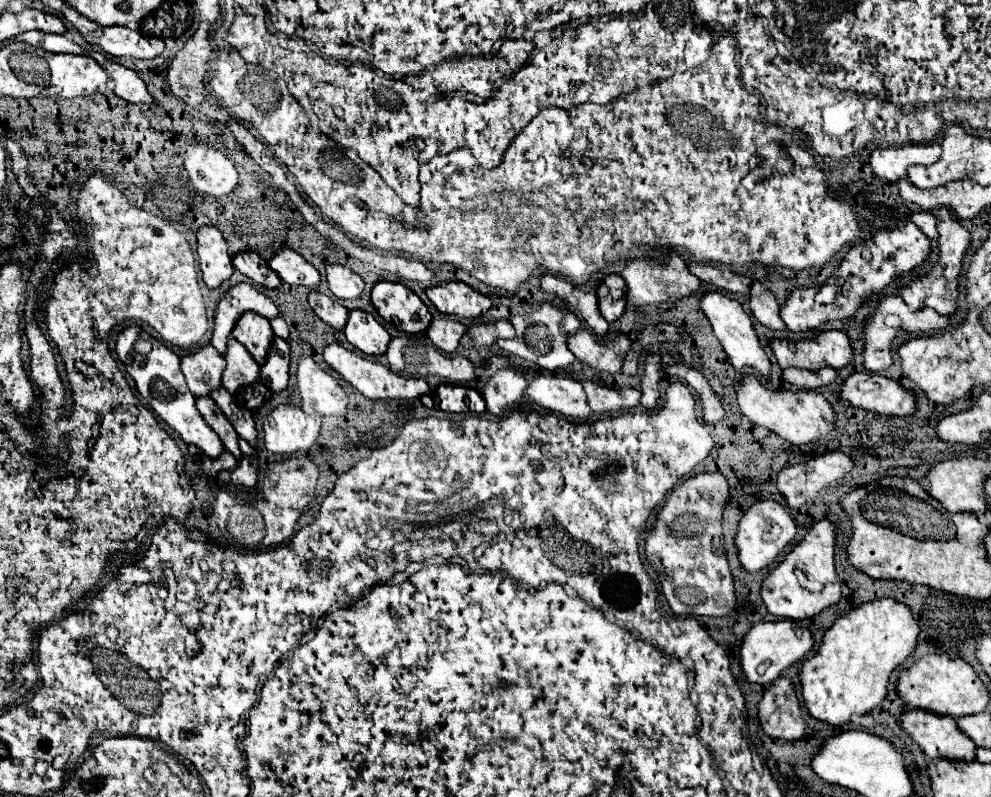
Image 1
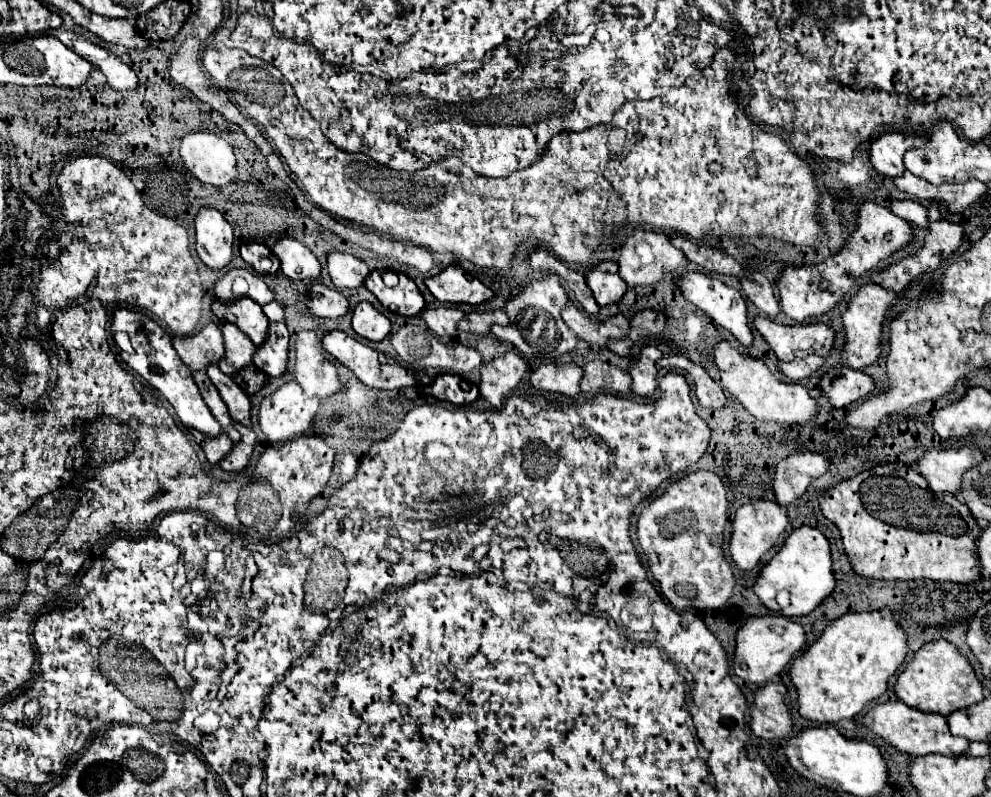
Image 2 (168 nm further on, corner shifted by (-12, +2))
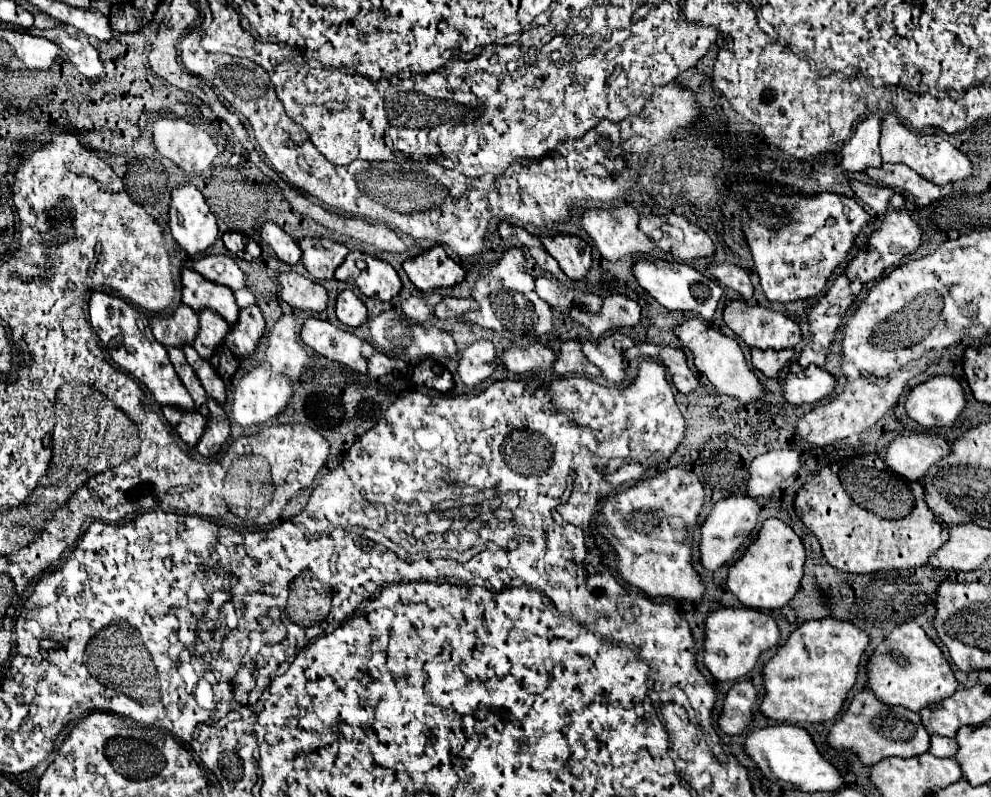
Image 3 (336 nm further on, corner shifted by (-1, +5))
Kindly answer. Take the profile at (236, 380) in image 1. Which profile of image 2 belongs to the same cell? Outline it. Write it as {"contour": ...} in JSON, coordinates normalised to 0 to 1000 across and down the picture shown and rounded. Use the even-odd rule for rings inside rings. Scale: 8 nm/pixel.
{"contour":[[[232,404],[224,409],[224,419],[226,419],[228,447],[226,447],[226,452],[222,452],[220,462],[226,469],[236,472],[242,464],[246,464],[246,459],[254,457],[254,447],[258,442],[258,434],[254,434],[254,429],[250,429],[248,419],[244,414],[238,414],[238,409],[234,409]]]}

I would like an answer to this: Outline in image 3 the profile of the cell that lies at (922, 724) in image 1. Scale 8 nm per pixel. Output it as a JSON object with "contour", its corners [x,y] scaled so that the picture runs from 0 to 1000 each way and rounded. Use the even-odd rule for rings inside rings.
{"contour":[[[877,864],[867,867],[855,892],[839,910],[835,920],[835,935],[843,942],[859,942],[871,960],[883,960],[895,950],[917,952],[937,942],[937,920],[929,912],[927,895],[913,887],[897,887],[889,882]]]}

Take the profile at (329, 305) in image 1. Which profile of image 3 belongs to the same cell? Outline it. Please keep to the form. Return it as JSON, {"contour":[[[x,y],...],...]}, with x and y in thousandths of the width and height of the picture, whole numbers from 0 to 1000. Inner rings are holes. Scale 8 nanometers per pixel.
{"contour":[[[280,343],[280,353],[284,358],[284,375],[298,388],[312,390],[328,390],[330,385],[330,365],[326,358],[298,343]]]}

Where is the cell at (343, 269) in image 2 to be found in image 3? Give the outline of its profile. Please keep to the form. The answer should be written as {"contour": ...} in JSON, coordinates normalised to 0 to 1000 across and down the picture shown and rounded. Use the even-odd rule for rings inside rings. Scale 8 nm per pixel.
{"contour":[[[304,297],[302,310],[306,315],[306,332],[318,350],[336,350],[338,338],[348,327],[352,312],[334,300]]]}

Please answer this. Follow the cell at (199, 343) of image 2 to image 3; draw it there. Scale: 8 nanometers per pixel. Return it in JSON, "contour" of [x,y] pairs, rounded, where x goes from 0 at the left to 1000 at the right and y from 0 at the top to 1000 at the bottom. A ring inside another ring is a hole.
{"contour":[[[183,380],[171,398],[152,398],[150,408],[162,433],[183,435],[195,430],[199,420],[199,393]]]}

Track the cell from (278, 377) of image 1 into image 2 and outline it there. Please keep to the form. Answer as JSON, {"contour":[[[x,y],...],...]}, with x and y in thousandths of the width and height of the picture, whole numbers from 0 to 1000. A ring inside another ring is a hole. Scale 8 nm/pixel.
{"contour":[[[274,404],[270,412],[270,429],[260,434],[256,444],[256,459],[274,474],[283,474],[291,459],[291,429],[293,417],[289,407]]]}

